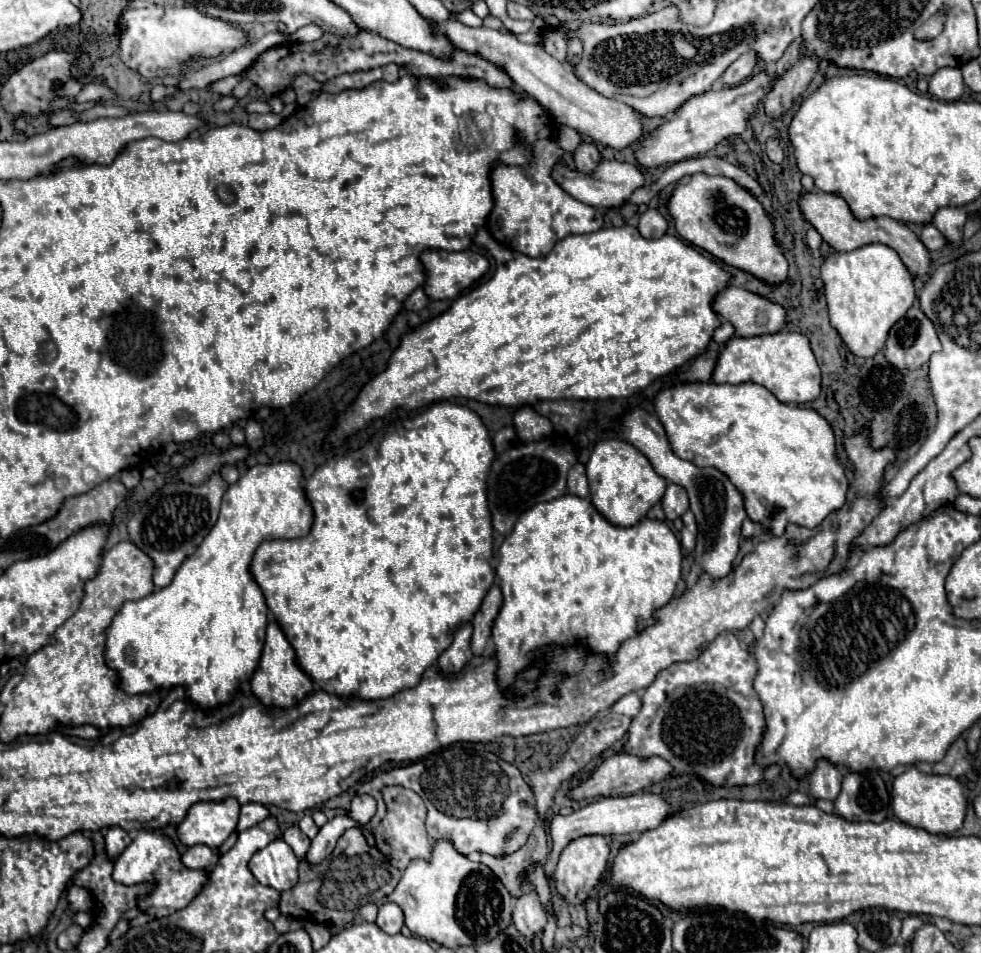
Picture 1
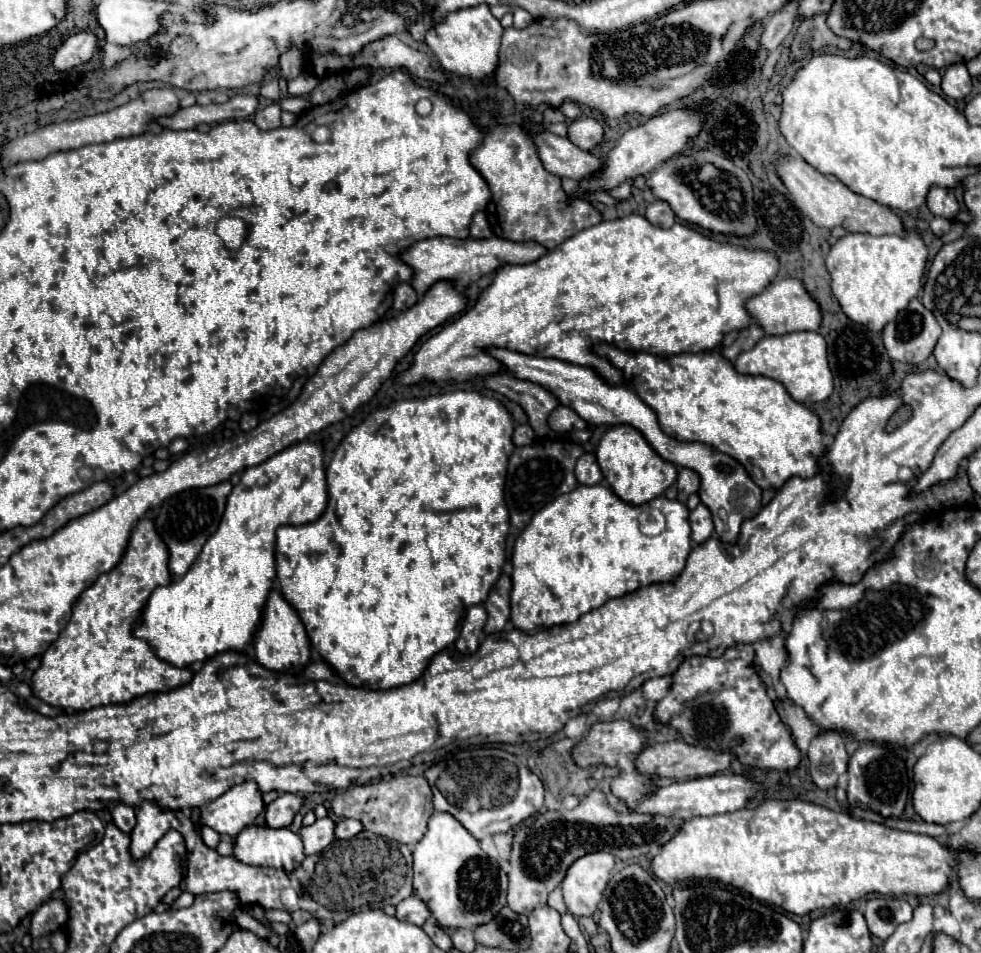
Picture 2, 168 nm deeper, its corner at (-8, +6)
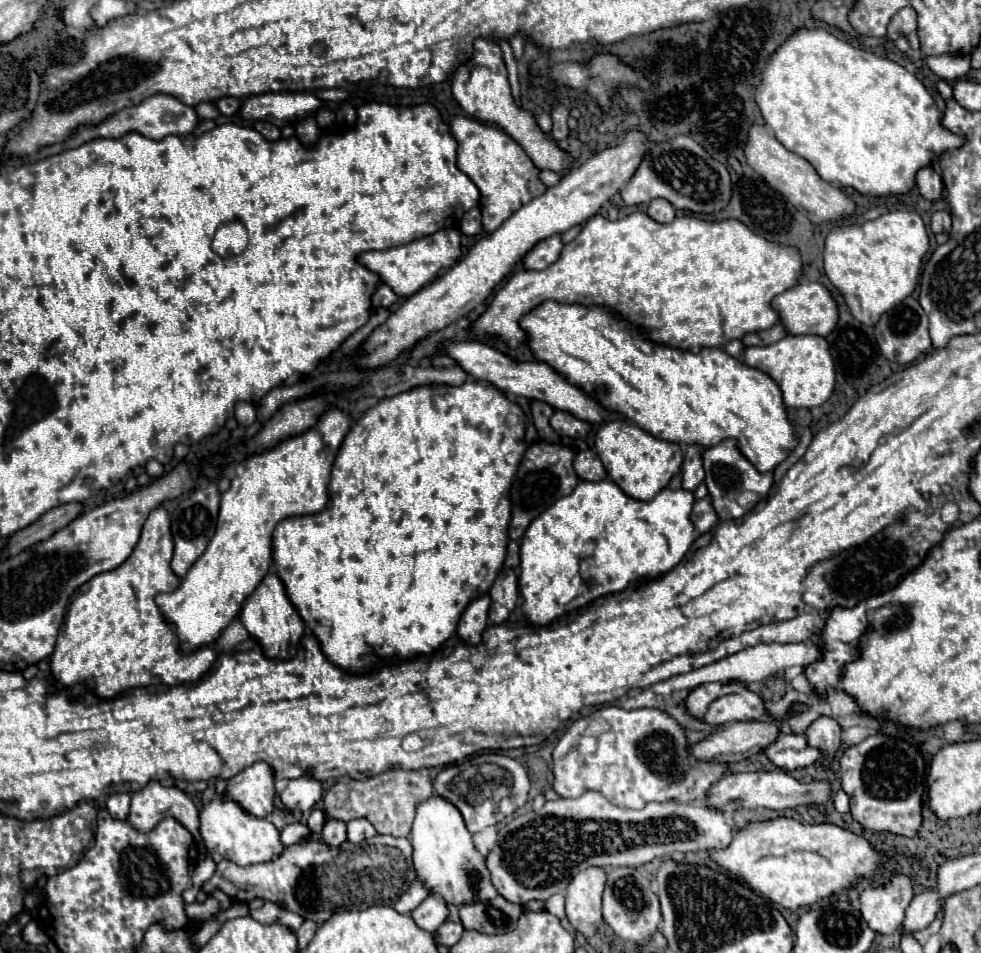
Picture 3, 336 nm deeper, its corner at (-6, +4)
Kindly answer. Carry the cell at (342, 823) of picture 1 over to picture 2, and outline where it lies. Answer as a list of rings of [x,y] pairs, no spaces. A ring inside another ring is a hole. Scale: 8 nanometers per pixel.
[[[341,820],[341,822],[337,822],[335,834],[337,834],[337,838],[353,838],[361,830],[363,830],[363,824],[359,820]]]

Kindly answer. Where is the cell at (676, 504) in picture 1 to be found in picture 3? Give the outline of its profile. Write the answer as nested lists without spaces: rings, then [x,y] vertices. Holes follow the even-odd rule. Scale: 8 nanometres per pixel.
[[[689,446],[683,460],[683,490],[693,492],[703,482],[703,462],[701,462],[701,446]]]

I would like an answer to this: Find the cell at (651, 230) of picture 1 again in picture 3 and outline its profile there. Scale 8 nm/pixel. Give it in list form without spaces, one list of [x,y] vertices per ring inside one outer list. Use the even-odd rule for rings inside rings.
[[[655,198],[655,200],[649,202],[647,214],[649,214],[655,222],[659,222],[659,224],[669,224],[669,222],[673,222],[673,218],[675,218],[675,208],[673,208],[667,200]]]

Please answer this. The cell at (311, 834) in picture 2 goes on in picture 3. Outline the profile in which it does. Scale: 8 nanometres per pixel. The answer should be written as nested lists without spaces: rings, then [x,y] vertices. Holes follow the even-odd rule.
[[[327,820],[319,840],[325,842],[327,846],[341,846],[347,840],[347,836],[345,836],[345,822],[341,822],[341,820]]]

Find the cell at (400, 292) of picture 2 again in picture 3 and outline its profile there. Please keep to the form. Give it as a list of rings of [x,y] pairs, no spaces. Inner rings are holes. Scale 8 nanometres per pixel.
[[[379,284],[379,288],[377,288],[377,292],[373,294],[373,306],[375,308],[391,308],[393,304],[397,304],[399,302],[399,296],[397,294],[393,294],[393,290],[389,290],[389,286],[385,286],[385,284]]]

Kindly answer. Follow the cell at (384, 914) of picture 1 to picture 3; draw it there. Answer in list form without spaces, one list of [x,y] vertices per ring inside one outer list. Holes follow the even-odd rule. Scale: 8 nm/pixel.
[[[429,896],[411,912],[411,918],[419,928],[435,932],[437,926],[441,926],[447,920],[447,904],[441,898]]]

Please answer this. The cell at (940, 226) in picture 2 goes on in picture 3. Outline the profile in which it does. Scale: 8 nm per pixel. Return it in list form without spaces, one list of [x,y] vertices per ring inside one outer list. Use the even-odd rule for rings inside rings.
[[[935,212],[935,214],[931,216],[931,230],[933,230],[935,234],[939,234],[939,232],[949,232],[949,230],[951,230],[951,216],[949,216],[949,212]]]

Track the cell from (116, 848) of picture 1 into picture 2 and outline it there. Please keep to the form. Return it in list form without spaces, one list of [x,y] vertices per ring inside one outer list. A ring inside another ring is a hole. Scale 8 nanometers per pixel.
[[[119,802],[119,804],[113,806],[111,816],[113,816],[113,822],[117,824],[119,830],[123,830],[123,832],[133,830],[133,826],[135,826],[135,808],[133,806],[127,806],[127,804]]]

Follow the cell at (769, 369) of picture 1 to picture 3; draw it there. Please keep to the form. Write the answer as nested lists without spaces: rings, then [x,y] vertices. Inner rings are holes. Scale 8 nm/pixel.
[[[785,336],[769,346],[751,346],[745,350],[747,366],[771,376],[783,392],[787,408],[813,408],[829,400],[835,386],[835,366],[829,354],[829,344],[821,336]]]

